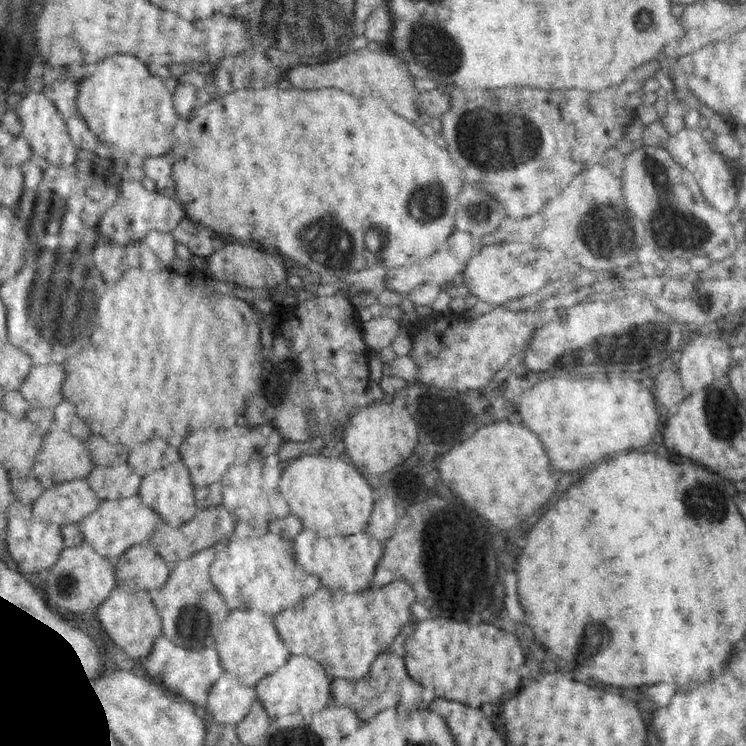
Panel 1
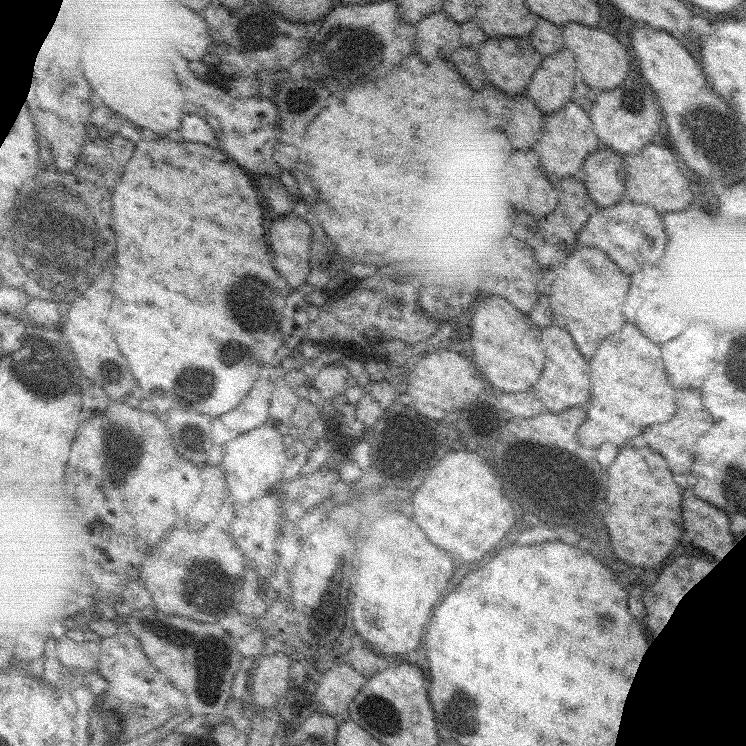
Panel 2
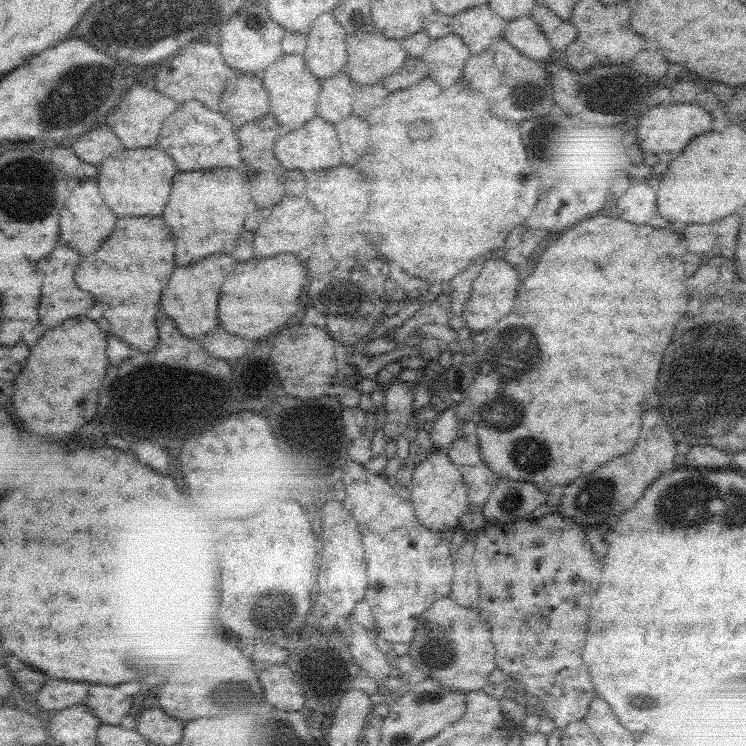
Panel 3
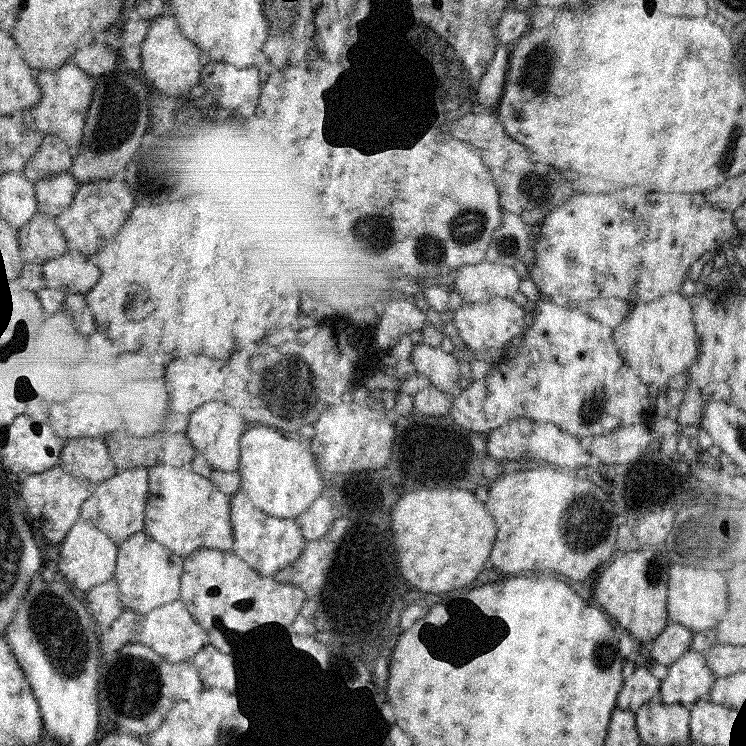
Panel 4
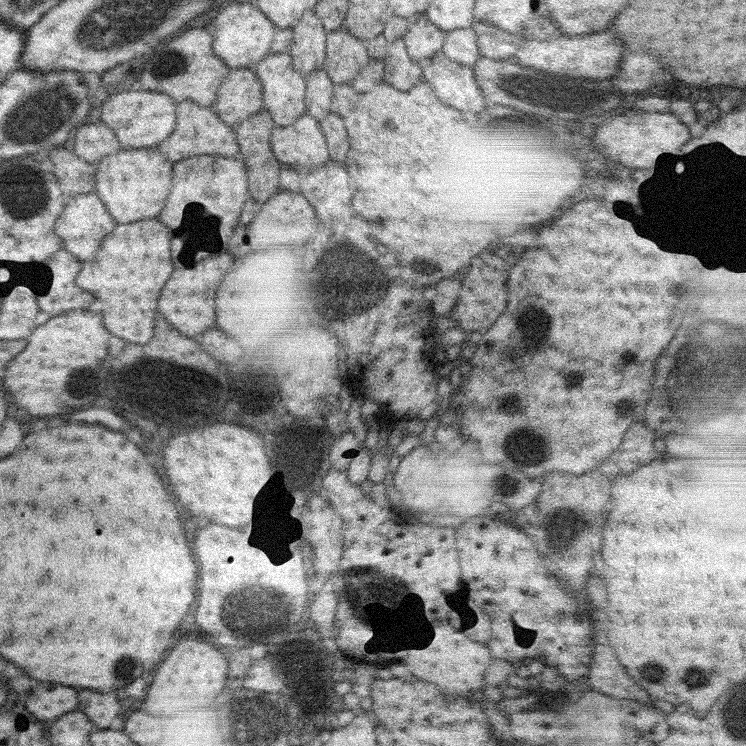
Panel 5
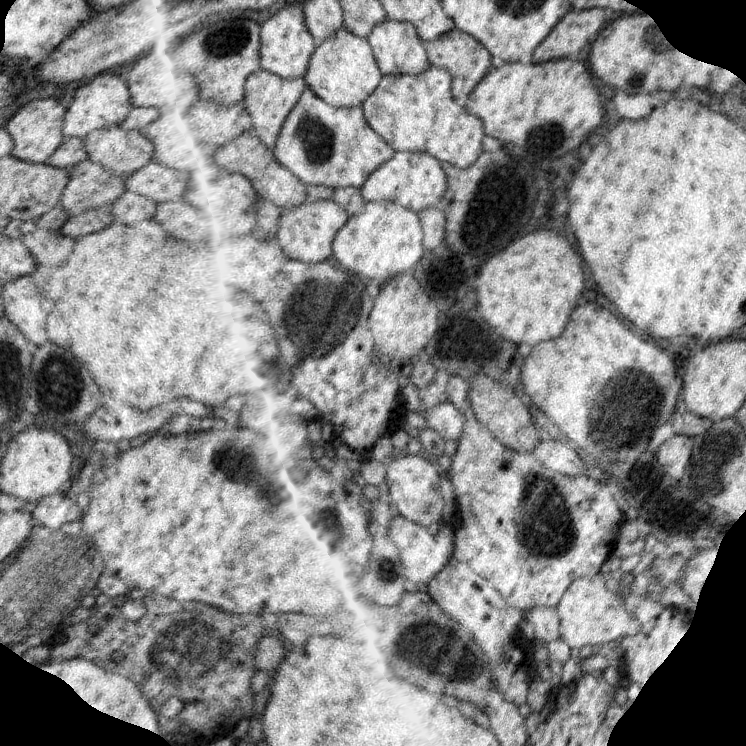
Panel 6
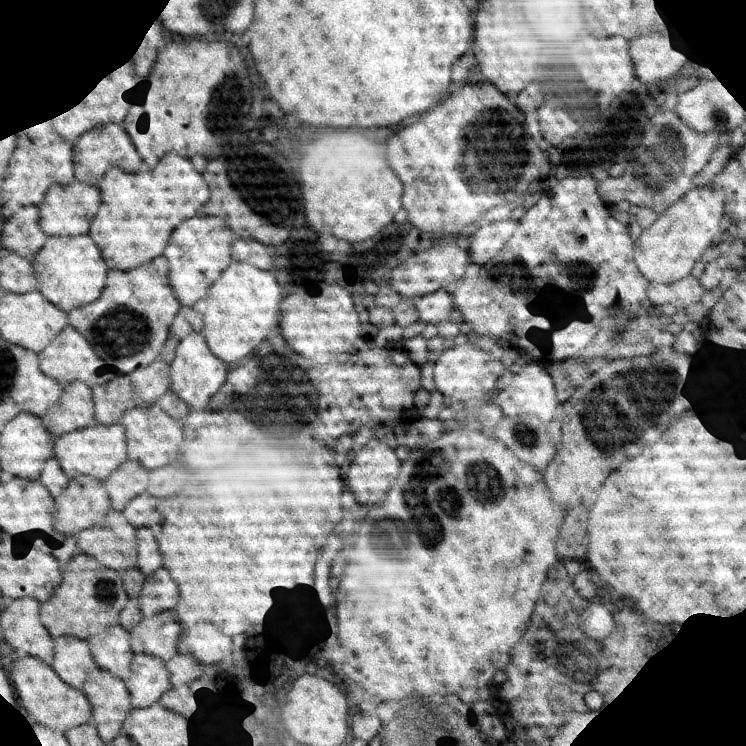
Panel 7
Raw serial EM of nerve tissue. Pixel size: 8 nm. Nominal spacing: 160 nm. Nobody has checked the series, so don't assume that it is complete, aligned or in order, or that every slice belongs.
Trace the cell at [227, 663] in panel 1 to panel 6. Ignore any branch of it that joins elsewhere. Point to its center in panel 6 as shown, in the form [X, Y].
[342, 70]

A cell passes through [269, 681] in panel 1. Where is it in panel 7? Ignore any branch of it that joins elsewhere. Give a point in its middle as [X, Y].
[68, 211]

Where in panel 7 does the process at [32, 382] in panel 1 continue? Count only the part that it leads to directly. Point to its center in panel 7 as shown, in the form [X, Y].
[160, 593]

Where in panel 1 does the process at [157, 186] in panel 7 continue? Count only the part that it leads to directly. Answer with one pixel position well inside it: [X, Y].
[345, 631]

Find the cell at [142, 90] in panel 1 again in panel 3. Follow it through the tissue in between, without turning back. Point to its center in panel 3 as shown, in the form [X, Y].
[719, 172]

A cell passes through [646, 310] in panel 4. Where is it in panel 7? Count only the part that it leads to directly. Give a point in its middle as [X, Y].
[671, 250]

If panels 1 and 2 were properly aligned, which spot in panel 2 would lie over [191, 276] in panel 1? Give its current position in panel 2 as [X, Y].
[301, 185]

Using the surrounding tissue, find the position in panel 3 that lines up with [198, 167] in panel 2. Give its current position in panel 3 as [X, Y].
[618, 250]

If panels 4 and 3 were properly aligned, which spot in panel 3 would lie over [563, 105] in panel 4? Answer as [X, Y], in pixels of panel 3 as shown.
[678, 523]

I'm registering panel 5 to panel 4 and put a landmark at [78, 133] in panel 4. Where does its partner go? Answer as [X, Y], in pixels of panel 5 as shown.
[538, 66]

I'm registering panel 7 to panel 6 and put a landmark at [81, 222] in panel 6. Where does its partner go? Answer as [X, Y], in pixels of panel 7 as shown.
[145, 562]

